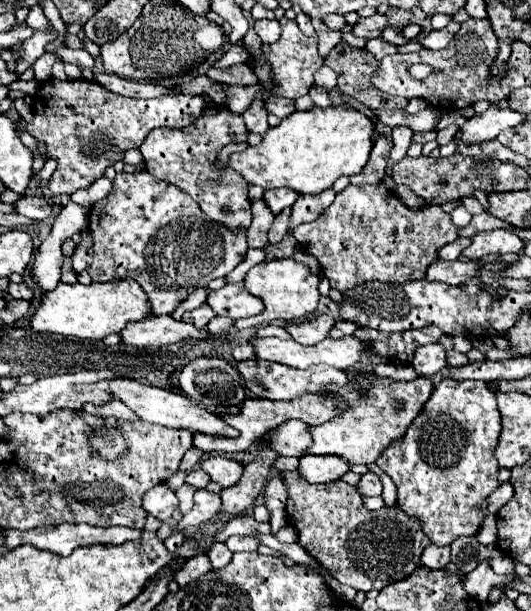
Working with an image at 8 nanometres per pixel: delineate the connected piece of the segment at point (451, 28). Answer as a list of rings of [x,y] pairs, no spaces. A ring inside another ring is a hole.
[[[450,21],[444,29],[440,31],[430,31],[424,39],[420,39],[418,43],[424,47],[424,49],[444,49],[456,35],[456,31],[460,29],[460,25],[456,21]]]

